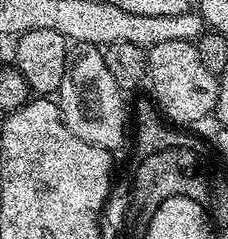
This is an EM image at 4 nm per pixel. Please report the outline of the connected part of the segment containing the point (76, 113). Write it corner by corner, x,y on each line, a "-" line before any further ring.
97,43
69,44
64,65
64,81
56,93
58,112
62,115
64,125
88,141
88,145
105,151
117,152
117,147
126,139
126,122
131,122
132,115
126,112
127,96
112,77
111,70
105,64
103,48

